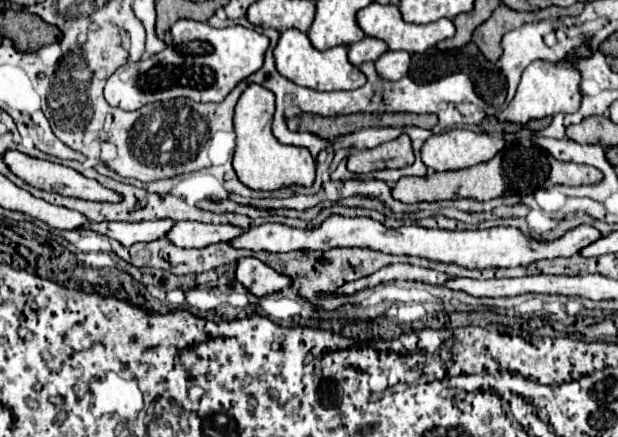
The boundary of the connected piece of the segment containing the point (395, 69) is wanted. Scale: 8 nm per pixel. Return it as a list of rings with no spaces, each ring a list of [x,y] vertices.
[[[386,51],[376,59],[376,73],[386,81],[398,81],[408,73],[410,55],[406,51]]]

